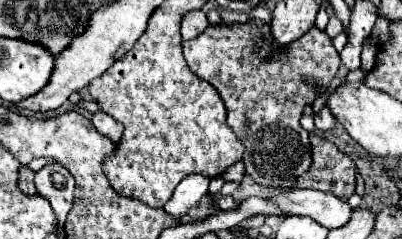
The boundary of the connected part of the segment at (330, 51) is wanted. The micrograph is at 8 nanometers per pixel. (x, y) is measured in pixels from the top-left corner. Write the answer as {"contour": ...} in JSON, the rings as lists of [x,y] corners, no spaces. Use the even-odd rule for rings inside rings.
{"contour":[[[260,19],[232,25],[208,25],[208,29],[192,41],[184,41],[184,59],[192,73],[214,85],[226,105],[228,125],[244,145],[246,173],[260,185],[284,189],[288,179],[300,177],[310,167],[308,133],[300,127],[306,105],[320,91],[306,85],[306,79],[334,79],[340,67],[340,55],[332,39],[318,27],[310,27],[302,39],[286,45],[286,51],[270,53],[266,59],[256,53],[256,45],[272,39],[270,25]]]}

